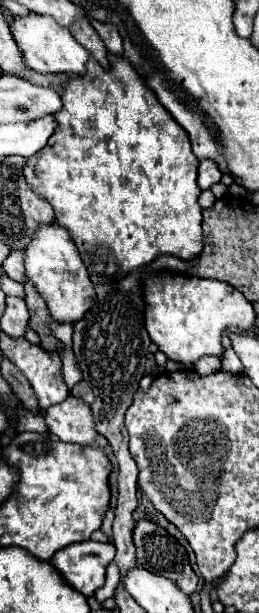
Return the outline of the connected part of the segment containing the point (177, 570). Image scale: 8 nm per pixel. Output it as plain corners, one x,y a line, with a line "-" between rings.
139,520
135,530
133,530
133,542
135,542
135,548
137,548
137,562
139,562
141,568
145,568
145,570
149,570
153,574
175,580
175,584
189,596
195,592
197,574
193,572
193,568
189,564
189,558
187,558
187,552
183,550
183,546
173,536
169,536
167,530
163,530
161,526
157,526
157,524
149,522
149,520

